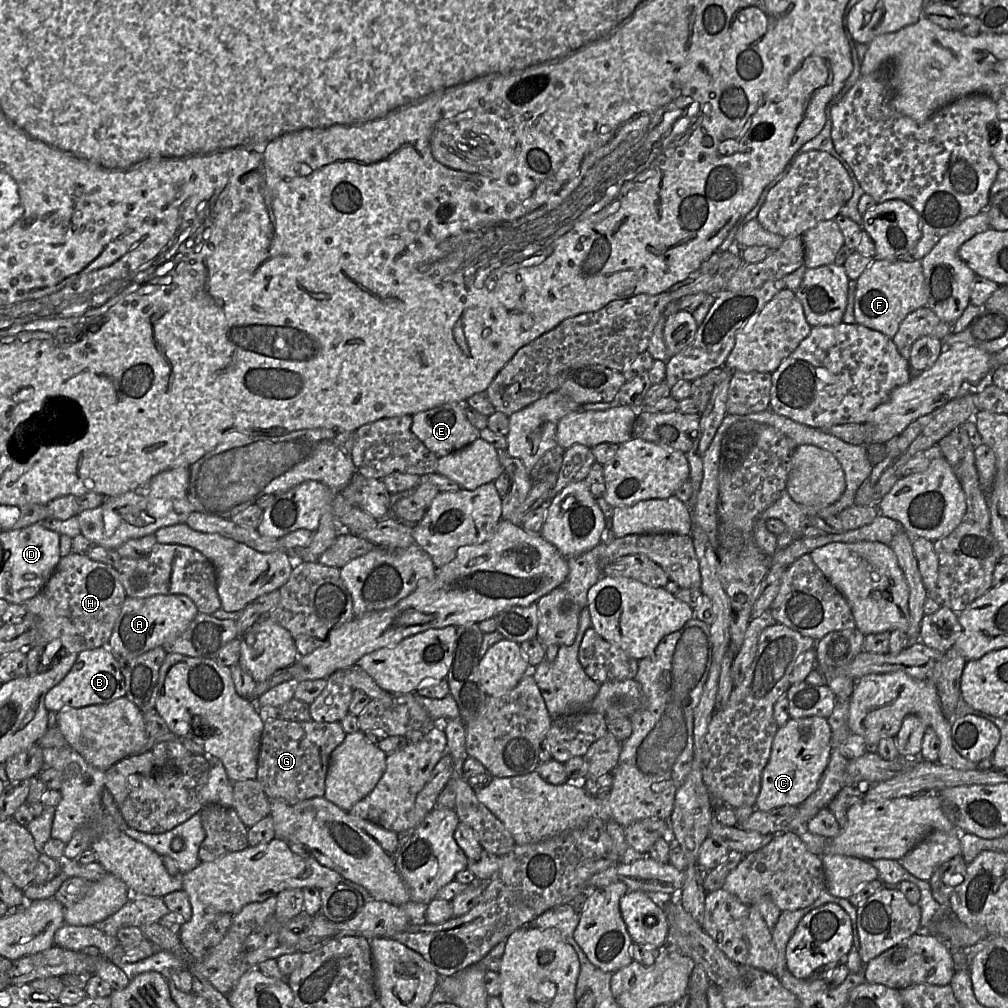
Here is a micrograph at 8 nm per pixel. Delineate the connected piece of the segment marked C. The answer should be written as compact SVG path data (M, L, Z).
M808 716L803 718L790 718L784 726L777 729L771 746L771 753L761 775L761 786L755 808L769 811L784 805L800 805L818 787L831 753L831 729L826 718L821 716Z

